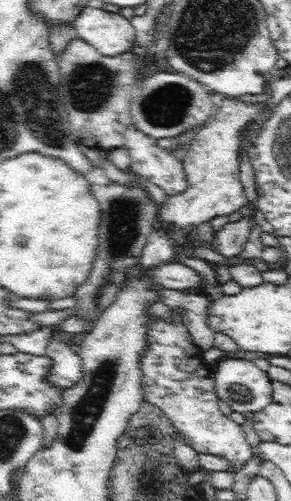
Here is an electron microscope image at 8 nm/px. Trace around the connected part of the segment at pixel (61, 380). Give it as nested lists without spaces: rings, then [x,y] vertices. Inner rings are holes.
[[[57,333],[46,348],[46,355],[53,359],[54,365],[48,376],[48,380],[54,386],[66,389],[75,384],[84,375],[81,369],[80,356],[77,349],[70,347],[61,339],[61,333]]]

